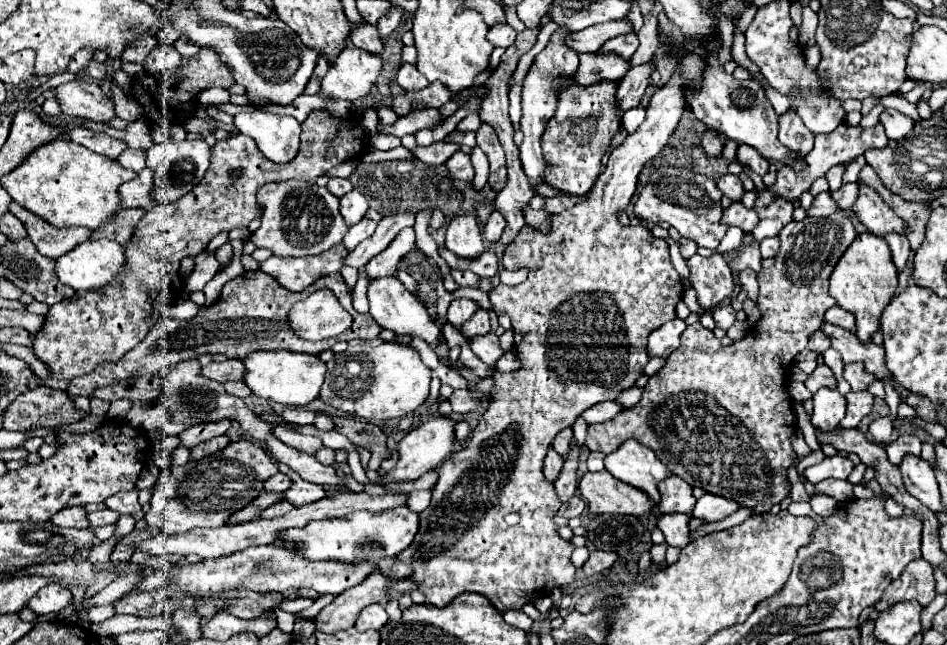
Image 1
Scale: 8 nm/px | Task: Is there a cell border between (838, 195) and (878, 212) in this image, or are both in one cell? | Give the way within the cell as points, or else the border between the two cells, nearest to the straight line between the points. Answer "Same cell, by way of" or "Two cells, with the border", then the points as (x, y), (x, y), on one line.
Two cells, with the border (850, 211), (851, 206), (853, 206), (853, 204), (857, 201), (859, 191), (858, 183)

